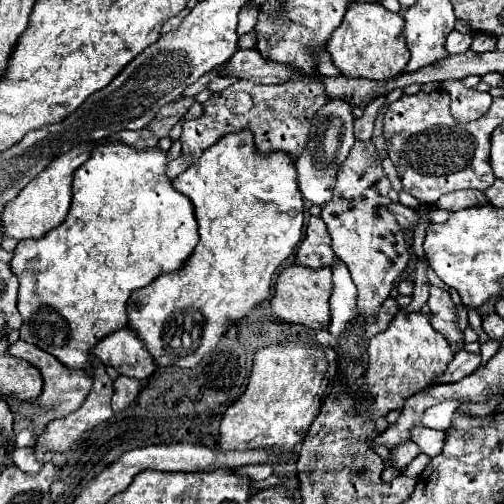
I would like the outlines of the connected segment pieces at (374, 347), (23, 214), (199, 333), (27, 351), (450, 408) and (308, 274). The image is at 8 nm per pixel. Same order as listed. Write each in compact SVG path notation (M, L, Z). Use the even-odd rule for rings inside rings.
M404 309L394 315L386 331L370 339L368 355L370 367L366 371L366 383L358 393L354 393L358 415L366 415L368 419L378 419L394 409L400 411L406 399L430 387L434 379L446 371L450 359L454 357L446 339L432 329L430 315L406 313Z
M80 143L78 147L72 147L70 151L58 155L42 173L38 173L20 193L14 201L10 201L2 211L2 223L4 223L4 235L14 237L18 241L22 239L38 239L46 235L50 227L58 227L70 209L72 199L72 175L74 171L90 157L90 151L94 149L94 143Z
M250 131L224 135L218 145L206 149L202 157L172 183L174 189L186 195L194 205L200 241L182 269L172 275L160 275L154 283L134 291L128 299L126 313L128 327L136 331L158 367L176 365L192 369L218 345L230 325L250 315L260 301L270 297L274 271L288 255L292 255L294 247L302 239L304 201L296 185L292 159L284 153L258 153Z
M18 339L14 345L8 347L8 353L14 355L14 357L24 359L28 363L32 363L40 371L40 375L44 379L44 389L42 389L42 393L38 397L38 403L42 403L42 407L50 407L50 411L46 411L46 415L40 415L38 419L32 419L32 431L34 431L34 435L40 435L46 429L46 425L50 421L54 421L56 417L64 417L64 415L76 411L84 403L86 395L92 389L92 377L88 377L86 371L80 371L80 369L78 371L66 371L66 367L62 367L62 363L58 363L58 359L54 359L50 353L38 349L32 343L26 343L26 341Z
M444 401L440 405L434 405L430 411L424 415L424 425L432 429L442 429L446 431L452 425L452 415L458 409L458 401Z
M290 265L282 269L282 273L276 279L276 291L270 299L272 311L288 321L298 323L308 329L326 329L330 323L330 295L332 295L332 271L328 267L322 269L306 269L302 265Z

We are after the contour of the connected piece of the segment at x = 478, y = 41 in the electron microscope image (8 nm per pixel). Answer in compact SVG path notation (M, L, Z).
M474 35L472 39L472 51L484 53L484 51L494 51L496 49L496 39L490 39L488 35Z

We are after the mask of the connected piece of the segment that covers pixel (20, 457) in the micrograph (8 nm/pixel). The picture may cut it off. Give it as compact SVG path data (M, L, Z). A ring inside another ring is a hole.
M32 447L16 448L12 453L12 459L15 465L25 473L36 473L42 468Z

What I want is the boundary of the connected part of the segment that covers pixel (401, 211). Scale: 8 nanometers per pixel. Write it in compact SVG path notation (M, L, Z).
M394 203L394 205L390 205L390 211L396 215L396 219L398 219L398 223L400 223L402 229L412 229L414 223L418 221L418 217L414 215L414 211L408 209L408 207L404 207L402 203Z

